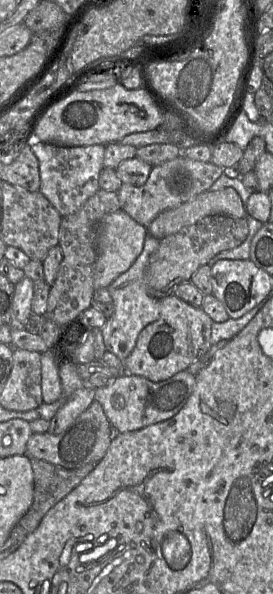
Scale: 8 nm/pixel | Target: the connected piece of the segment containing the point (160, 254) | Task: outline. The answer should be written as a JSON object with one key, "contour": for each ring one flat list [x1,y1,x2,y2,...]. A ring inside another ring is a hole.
{"contour":[[210,215,161,239,159,247,151,256,145,269,146,292,155,299,173,295,176,286,183,282,190,282,198,268,208,264,215,255,240,246,246,240,248,233,249,225,246,217]]}

